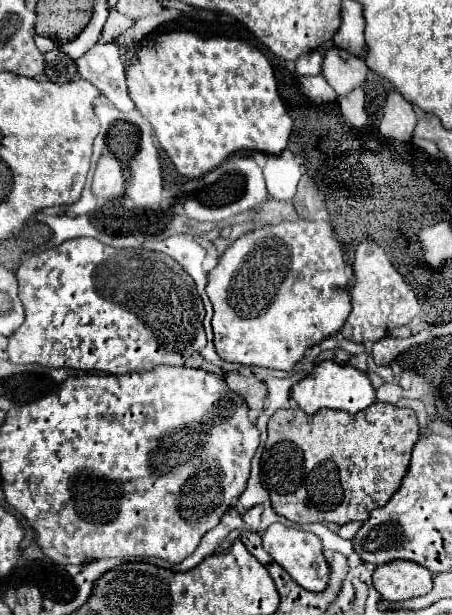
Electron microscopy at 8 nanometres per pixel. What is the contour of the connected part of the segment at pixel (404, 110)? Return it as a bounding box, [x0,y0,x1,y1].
[380,90,416,142]

